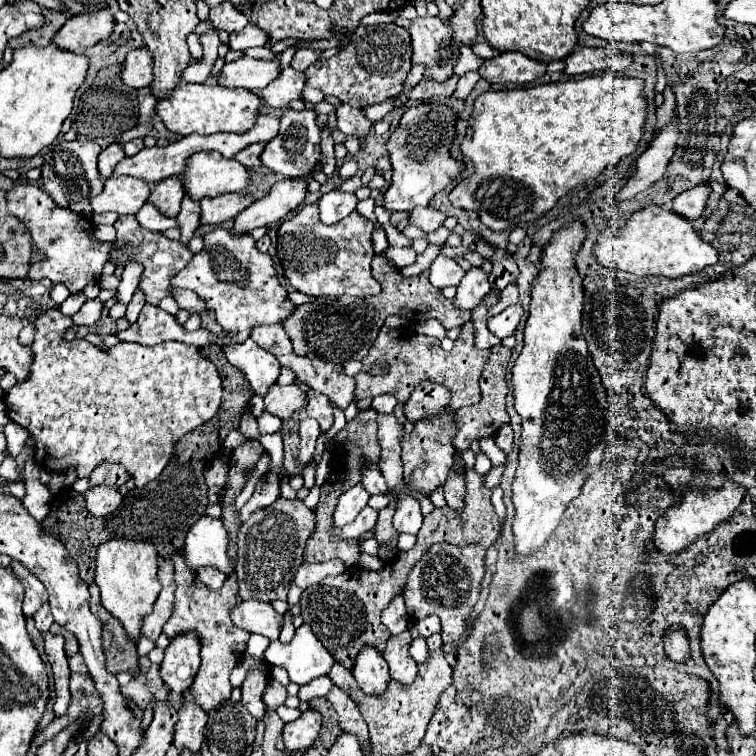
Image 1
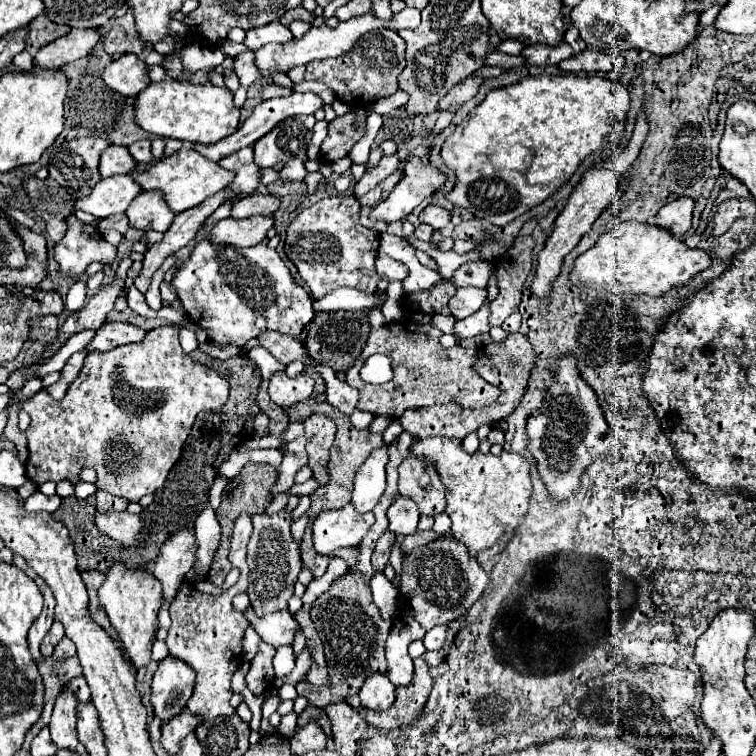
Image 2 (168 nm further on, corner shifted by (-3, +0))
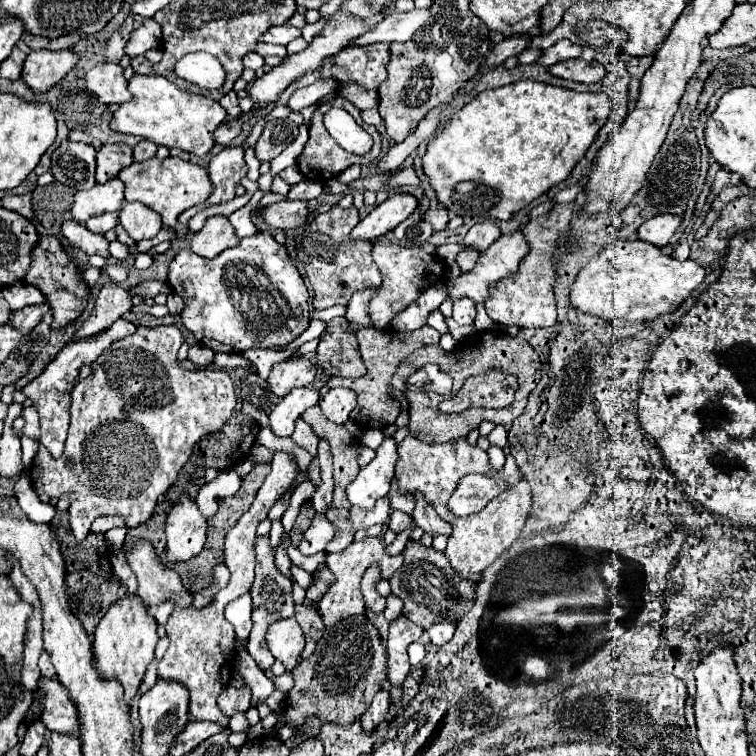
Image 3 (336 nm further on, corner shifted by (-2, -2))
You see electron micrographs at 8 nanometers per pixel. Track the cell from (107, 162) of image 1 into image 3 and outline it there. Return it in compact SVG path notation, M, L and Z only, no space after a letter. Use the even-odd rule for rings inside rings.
M102 145L102 149L96 153L96 161L96 181L106 183L108 179L114 179L124 167L130 167L134 159L128 145Z

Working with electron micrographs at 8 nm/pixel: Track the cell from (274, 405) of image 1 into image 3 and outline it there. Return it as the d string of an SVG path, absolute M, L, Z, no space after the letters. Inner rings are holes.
M296 357L272 367L268 385L276 397L286 397L294 387L306 387L314 381L316 367L304 357Z

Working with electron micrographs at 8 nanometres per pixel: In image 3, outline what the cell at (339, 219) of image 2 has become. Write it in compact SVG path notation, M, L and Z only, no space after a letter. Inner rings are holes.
M334 205L330 211L320 213L314 221L304 229L298 239L298 259L304 263L308 281L314 289L314 307L328 309L332 305L348 305L350 297L366 287L380 285L380 271L372 261L372 243L370 241L354 241L350 239L350 231L358 225L358 209L342 209Z

